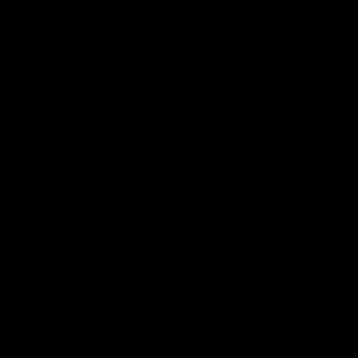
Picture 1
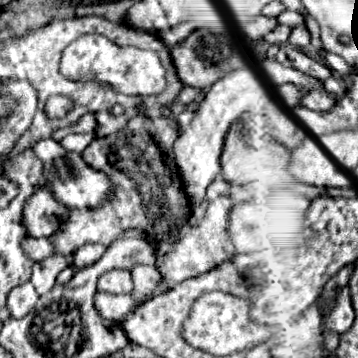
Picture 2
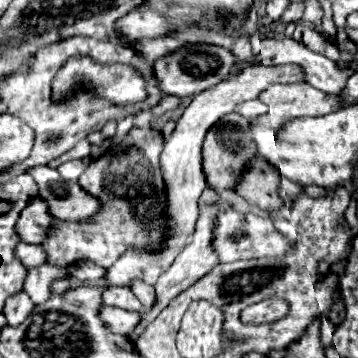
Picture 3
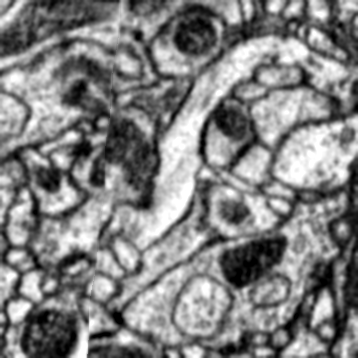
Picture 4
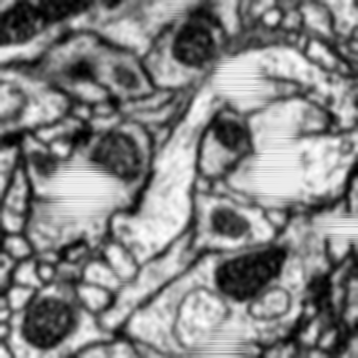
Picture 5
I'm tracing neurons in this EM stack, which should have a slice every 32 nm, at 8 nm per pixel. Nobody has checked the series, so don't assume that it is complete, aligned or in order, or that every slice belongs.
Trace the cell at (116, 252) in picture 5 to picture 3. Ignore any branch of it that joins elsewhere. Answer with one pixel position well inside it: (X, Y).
(146, 294)

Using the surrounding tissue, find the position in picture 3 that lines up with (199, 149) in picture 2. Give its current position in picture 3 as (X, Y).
(184, 157)

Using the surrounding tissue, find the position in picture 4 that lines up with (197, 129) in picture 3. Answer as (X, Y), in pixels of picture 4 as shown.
(201, 116)

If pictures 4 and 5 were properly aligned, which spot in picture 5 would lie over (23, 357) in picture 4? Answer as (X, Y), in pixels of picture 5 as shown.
(24, 344)

